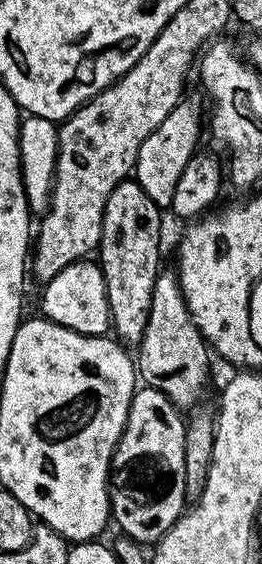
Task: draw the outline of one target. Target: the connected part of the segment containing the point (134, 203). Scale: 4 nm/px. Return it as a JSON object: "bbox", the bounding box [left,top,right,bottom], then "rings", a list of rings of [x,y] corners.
{"bbox":[99,179,162,347],"rings":[[[136,179],[121,181],[115,191],[107,195],[99,264],[105,280],[112,332],[117,332],[118,342],[129,347],[140,345],[149,318],[153,288],[159,276],[157,264],[161,261],[161,217],[162,210],[147,196],[147,191],[139,187]]]}

